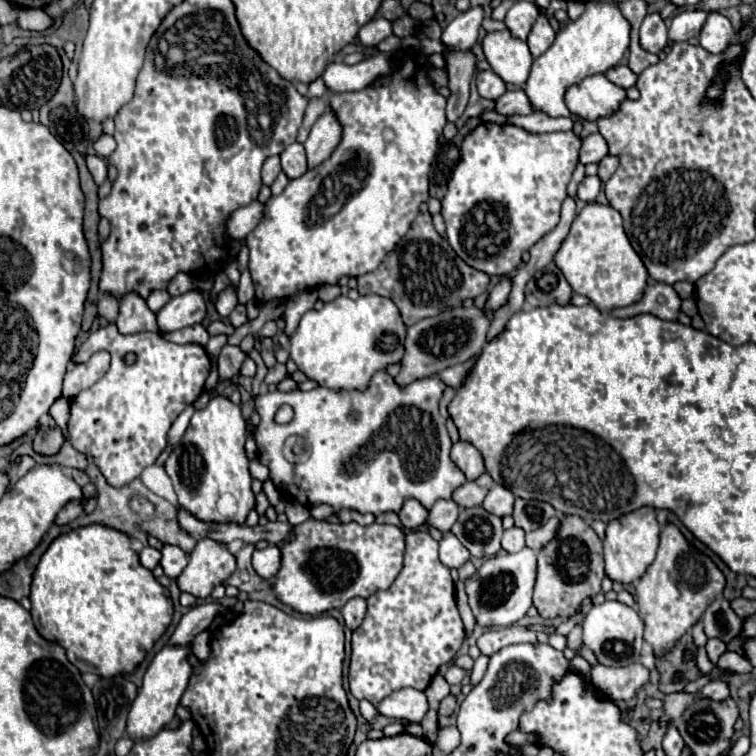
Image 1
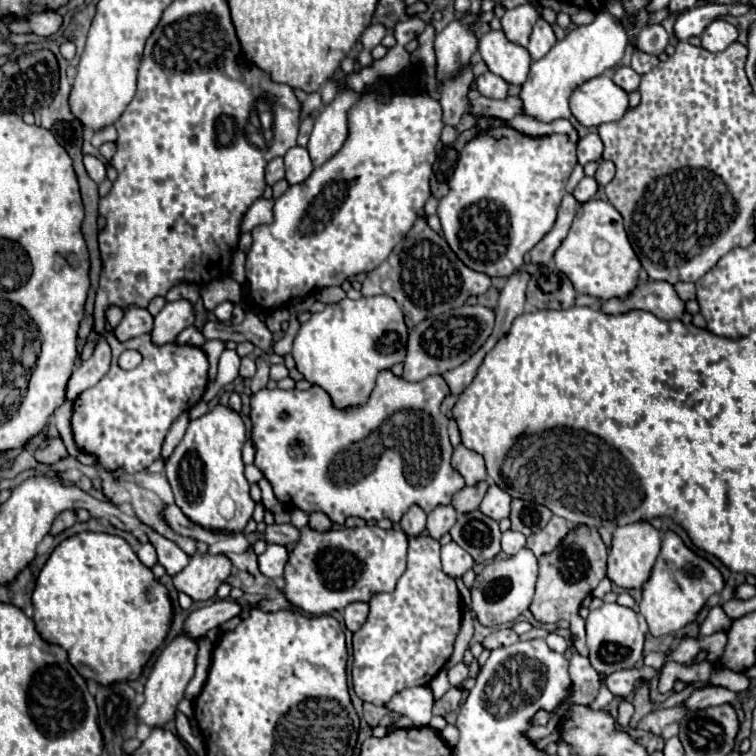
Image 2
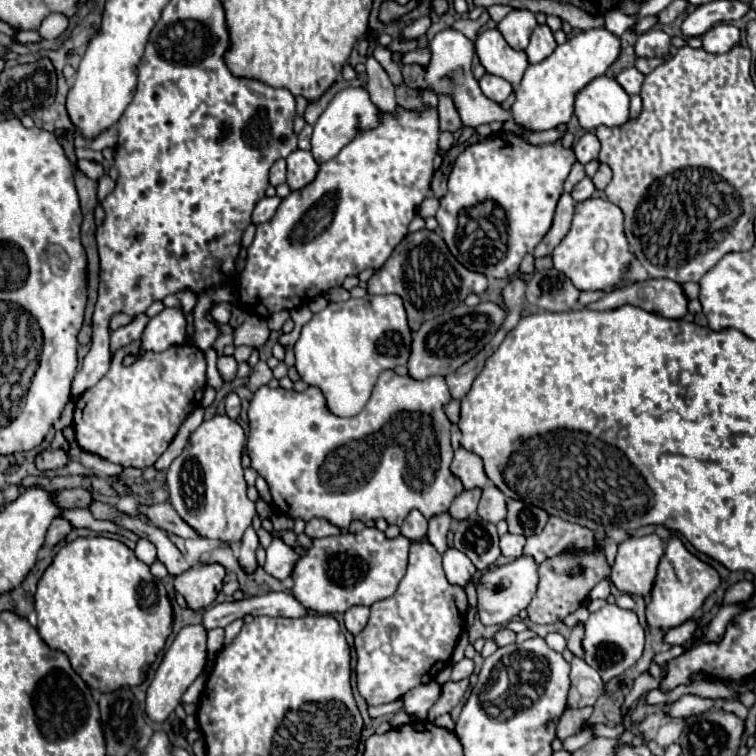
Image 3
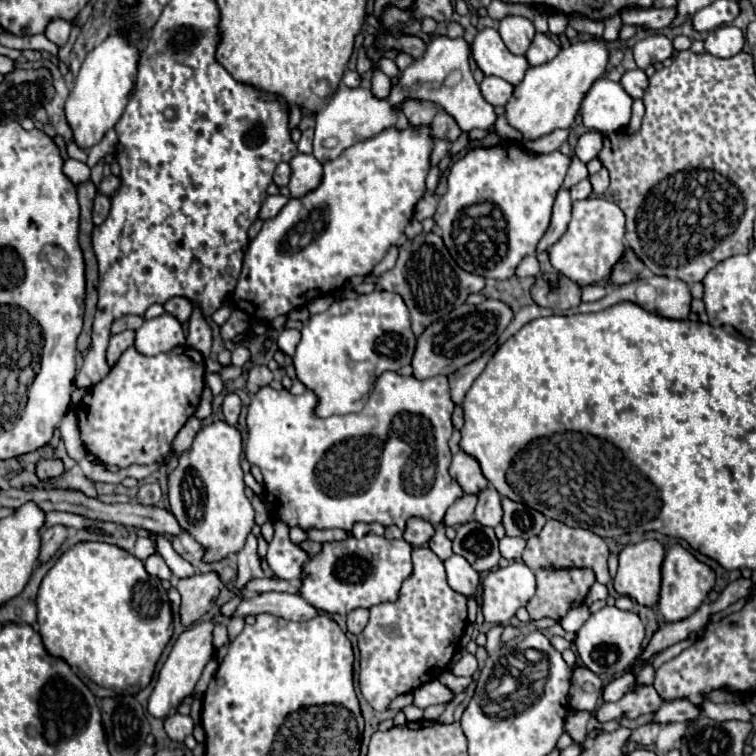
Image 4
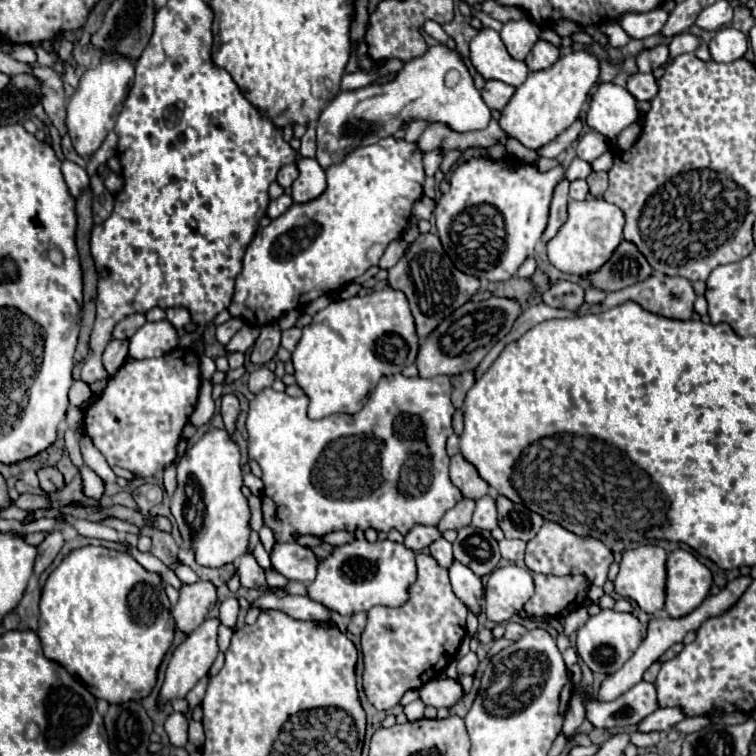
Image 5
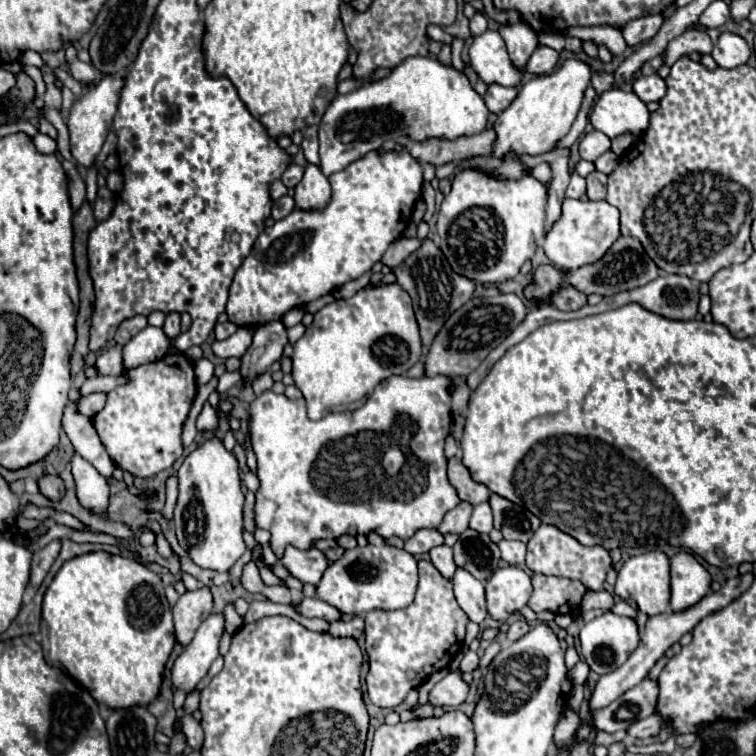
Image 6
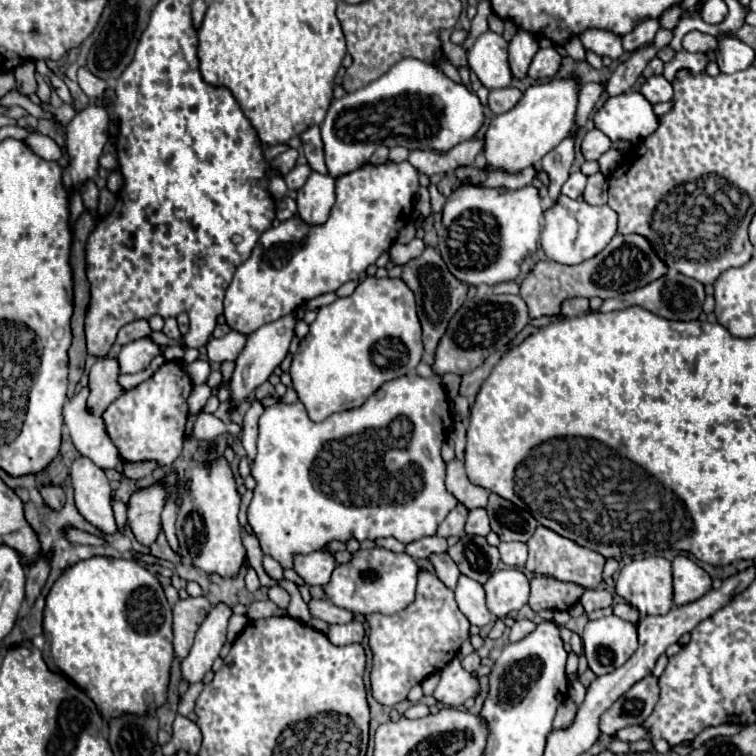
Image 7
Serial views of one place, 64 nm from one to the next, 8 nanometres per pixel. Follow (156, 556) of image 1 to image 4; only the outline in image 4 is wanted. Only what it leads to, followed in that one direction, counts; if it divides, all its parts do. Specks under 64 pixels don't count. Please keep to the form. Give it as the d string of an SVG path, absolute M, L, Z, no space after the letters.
M138 538L136 540L136 546L134 546L134 556L140 558L140 560L146 560L150 554L154 554L156 548L154 548L154 542L150 538Z

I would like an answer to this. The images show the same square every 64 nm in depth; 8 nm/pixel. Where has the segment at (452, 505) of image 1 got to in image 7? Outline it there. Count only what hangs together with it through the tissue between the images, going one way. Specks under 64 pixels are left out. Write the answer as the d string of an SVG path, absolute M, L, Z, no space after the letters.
M448 552L432 554L432 556L430 556L430 562L432 562L438 578L440 578L444 584L448 584L448 588L454 588L458 576L460 576L460 570L456 568L454 560L450 558L450 554L448 554Z

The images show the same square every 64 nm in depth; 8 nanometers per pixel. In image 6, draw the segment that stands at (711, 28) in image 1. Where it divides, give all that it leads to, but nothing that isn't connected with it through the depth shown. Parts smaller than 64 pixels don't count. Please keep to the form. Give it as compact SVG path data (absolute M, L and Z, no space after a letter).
M722 32L712 48L712 58L722 68L736 68L740 64L746 64L752 50L746 44L746 40L732 32Z

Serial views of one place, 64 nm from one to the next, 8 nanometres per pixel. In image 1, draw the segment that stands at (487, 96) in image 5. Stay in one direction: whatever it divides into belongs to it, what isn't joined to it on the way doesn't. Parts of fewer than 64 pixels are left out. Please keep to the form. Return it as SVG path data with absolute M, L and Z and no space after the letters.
M480 70L474 80L476 80L478 94L480 94L482 98L496 100L496 98L500 98L500 96L506 92L506 84L504 84L502 78L500 78L498 74L494 74L492 70Z

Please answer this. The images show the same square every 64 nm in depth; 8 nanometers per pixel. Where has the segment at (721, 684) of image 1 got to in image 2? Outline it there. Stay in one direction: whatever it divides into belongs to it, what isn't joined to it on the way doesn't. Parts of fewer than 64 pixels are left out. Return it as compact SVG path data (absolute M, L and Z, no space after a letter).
M706 686L696 690L688 700L688 708L706 708L706 706L720 706L720 704L732 704L736 694L722 686Z

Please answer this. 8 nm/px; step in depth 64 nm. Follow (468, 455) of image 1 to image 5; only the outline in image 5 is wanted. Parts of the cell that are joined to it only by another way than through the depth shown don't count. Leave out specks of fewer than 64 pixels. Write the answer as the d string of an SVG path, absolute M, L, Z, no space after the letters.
M462 454L452 456L450 478L460 488L460 492L472 500L478 500L480 496L486 496L490 492L488 484L480 478L476 466L470 464Z

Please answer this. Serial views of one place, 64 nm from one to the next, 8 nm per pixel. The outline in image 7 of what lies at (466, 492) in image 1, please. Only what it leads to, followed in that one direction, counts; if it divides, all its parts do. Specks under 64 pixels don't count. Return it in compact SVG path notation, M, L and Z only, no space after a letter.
M458 504L446 518L444 522L438 526L438 536L450 538L450 536L460 536L464 532L464 524L468 518L468 508L464 504Z

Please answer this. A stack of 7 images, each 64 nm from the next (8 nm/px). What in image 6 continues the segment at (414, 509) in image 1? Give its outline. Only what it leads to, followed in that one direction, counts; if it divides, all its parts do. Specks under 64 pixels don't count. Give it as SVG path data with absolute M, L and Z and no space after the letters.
M422 528L412 538L406 540L404 550L410 552L410 554L414 554L414 556L416 554L426 554L430 548L440 546L442 542L444 542L444 536L438 530L426 530L426 528Z

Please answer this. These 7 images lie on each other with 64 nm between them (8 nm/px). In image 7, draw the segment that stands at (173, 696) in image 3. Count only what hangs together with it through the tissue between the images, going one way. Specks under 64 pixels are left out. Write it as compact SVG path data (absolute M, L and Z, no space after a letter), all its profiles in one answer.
M218 604L200 624L188 656L180 662L182 680L186 680L188 684L200 682L204 674L210 672L214 660L220 654L222 644L226 642L226 626L230 614L232 610L226 604Z

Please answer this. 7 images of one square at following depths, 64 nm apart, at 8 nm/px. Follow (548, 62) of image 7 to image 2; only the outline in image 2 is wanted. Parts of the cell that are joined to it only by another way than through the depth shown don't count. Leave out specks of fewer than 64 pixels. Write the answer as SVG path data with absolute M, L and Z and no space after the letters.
M538 18L538 22L534 24L534 30L530 34L530 42L526 46L532 60L540 60L542 56L546 56L548 50L552 48L552 44L556 44L556 36L552 32L552 26L544 18Z

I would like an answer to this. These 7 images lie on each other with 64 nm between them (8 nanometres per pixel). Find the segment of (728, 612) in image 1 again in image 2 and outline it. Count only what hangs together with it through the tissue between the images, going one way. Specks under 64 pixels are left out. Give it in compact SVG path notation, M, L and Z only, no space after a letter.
M712 606L708 610L708 616L700 628L700 634L702 636L710 636L710 634L716 634L716 632L728 632L732 626L732 618L722 610L722 606Z

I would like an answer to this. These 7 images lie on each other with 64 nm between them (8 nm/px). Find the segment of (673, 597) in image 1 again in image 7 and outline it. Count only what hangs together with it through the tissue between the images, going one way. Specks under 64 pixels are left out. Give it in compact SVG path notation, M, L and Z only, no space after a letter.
M676 556L672 560L672 576L676 606L684 606L702 598L712 586L708 572L688 556Z

